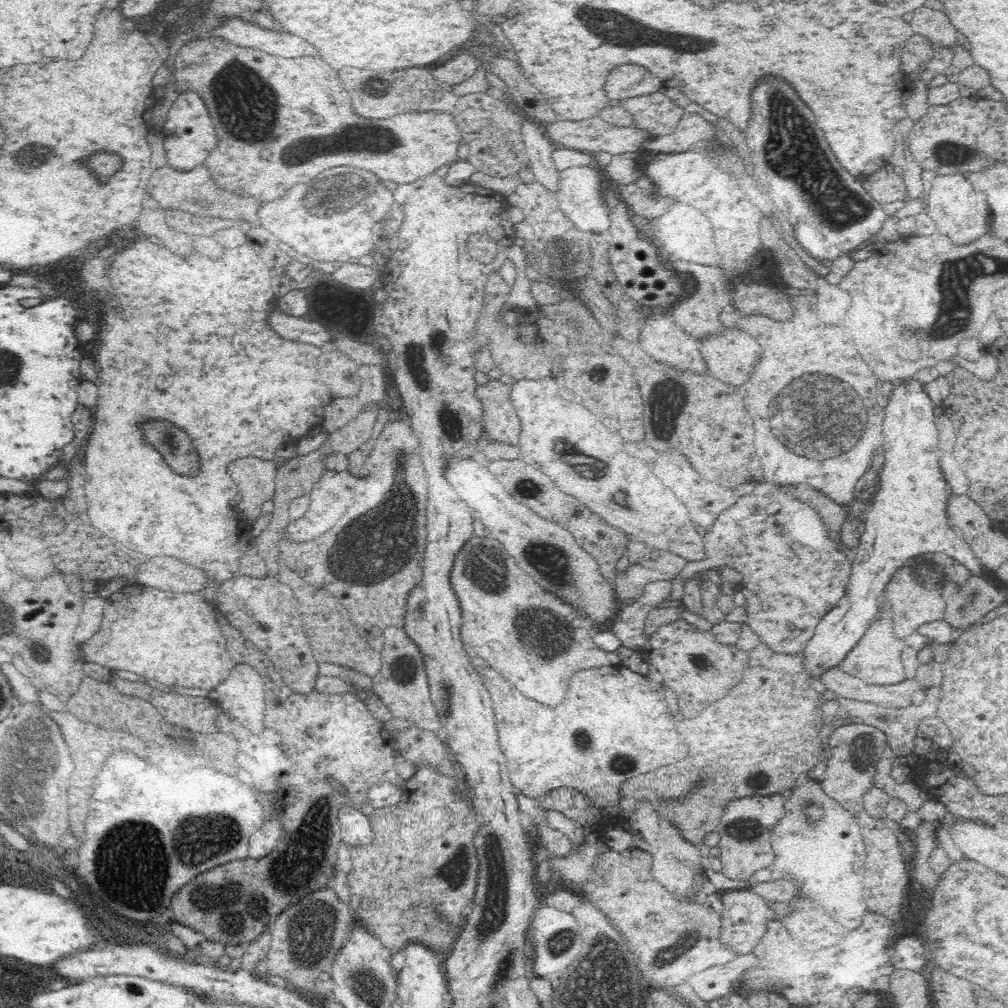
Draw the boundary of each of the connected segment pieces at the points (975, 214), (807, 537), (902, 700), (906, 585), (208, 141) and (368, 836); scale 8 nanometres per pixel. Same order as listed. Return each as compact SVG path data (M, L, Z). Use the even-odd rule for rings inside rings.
M948 174L948 176L936 176L934 186L929 186L932 190L926 191L924 210L926 214L938 226L940 232L948 234L954 244L968 244L976 238L980 238L986 232L986 214L988 207L983 195L976 193L974 187L970 186L966 174Z
M758 480L754 484L754 490L748 490L750 494L742 496L732 508L726 508L715 520L714 528L704 534L708 558L700 562L700 568L738 568L744 580L734 592L747 610L752 632L774 652L798 654L812 638L818 620L844 596L850 580L850 560L834 548L834 540L826 536L826 524L818 520L818 512L810 504L786 494L778 484L770 492L758 490L756 494L756 488L766 486ZM770 498L778 500L778 512L766 510Z
M832 668L822 676L822 684L828 690L850 700L890 704L890 698L892 702L894 698L898 698L898 708L910 704L910 680L900 682L898 686L870 686L864 684L857 676L850 676L838 668Z
M919 555L918 557L910 558L909 562L901 566L900 570L896 571L890 580L890 583L886 586L881 598L881 603L884 601L889 604L889 611L891 617L894 618L894 632L898 636L910 636L914 634L922 624L926 622L934 622L934 620L943 620L944 608L946 608L946 601L942 599L940 594L940 588L943 587L943 579L945 574L943 570L940 570L938 564L932 562L931 566L935 572L928 574L927 579L921 582L921 580L914 580L911 573L916 571L919 567L918 564L922 560L927 560L928 556Z
M184 91L177 96L164 124L164 146L168 164L176 170L192 170L202 164L206 156L216 148L218 138L214 134L214 123L202 97L196 91Z
M344 805L339 810L338 822L340 825L341 840L349 849L371 843L374 838L370 819L350 805Z

